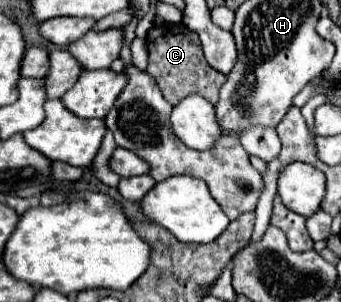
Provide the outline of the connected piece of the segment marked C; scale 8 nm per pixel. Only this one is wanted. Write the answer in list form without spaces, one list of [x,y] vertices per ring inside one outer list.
[[[164,23],[160,27],[154,27],[148,33],[146,41],[148,41],[148,51],[150,51],[146,73],[156,79],[166,101],[170,101],[172,105],[178,105],[184,97],[188,97],[192,93],[208,99],[210,103],[218,101],[218,91],[226,83],[226,75],[212,69],[206,63],[202,45],[200,45],[196,33],[188,31],[182,23],[178,23],[178,25]]]

